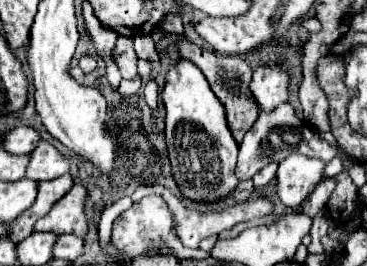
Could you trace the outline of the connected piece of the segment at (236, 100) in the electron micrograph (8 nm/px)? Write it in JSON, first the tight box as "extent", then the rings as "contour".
{"extent":[178,39,260,143],"contour":[[[184,39],[178,43],[178,49],[180,49],[180,55],[188,61],[192,61],[202,73],[204,77],[208,79],[214,95],[222,101],[222,105],[226,107],[226,117],[228,117],[228,127],[234,135],[234,139],[240,143],[244,133],[254,125],[260,109],[258,105],[252,101],[250,97],[250,91],[248,91],[248,85],[250,85],[250,77],[252,77],[252,69],[248,65],[248,61],[242,57],[242,55],[236,55],[236,57],[222,57],[220,53],[210,53],[210,51],[204,51],[202,47],[194,45],[190,39]]]}

